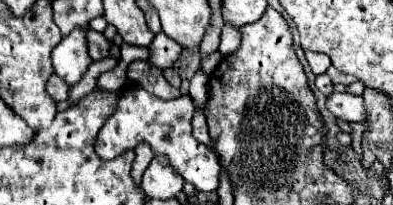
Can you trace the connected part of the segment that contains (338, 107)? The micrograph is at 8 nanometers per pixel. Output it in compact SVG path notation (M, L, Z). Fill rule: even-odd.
M335 92L327 98L327 108L333 116L347 120L347 122L365 122L365 106L361 96L353 96L349 92Z

